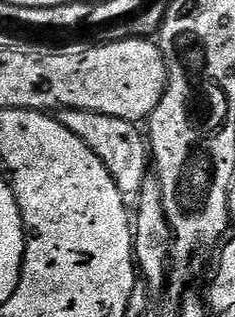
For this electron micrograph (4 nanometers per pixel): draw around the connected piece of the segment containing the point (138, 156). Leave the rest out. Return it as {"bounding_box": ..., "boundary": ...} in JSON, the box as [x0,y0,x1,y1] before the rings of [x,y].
{"bounding_box":[55,107,151,208],"boundary":[[[67,107],[56,112],[55,118],[67,130],[75,133],[103,161],[103,165],[111,173],[111,181],[115,181],[115,189],[123,197],[126,207],[136,208],[141,200],[143,185],[151,175],[151,144],[144,130],[140,131],[137,123],[127,121],[123,117],[111,117],[98,111],[80,111]]]}

